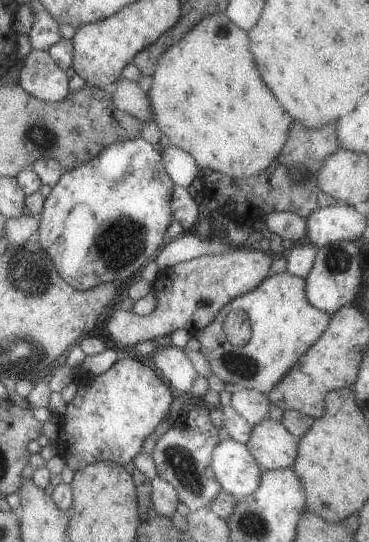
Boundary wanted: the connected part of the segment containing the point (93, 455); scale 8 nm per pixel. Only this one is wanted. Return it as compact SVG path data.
M121 359L101 375L81 371L75 377L78 390L67 405L62 419L59 451L73 472L97 462L124 466L141 452L143 443L155 427L169 416L173 403L170 385L151 367L137 359Z

